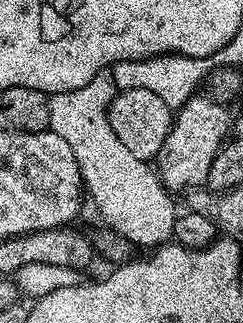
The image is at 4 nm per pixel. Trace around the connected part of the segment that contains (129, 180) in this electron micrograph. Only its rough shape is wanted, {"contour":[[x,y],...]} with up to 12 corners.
{"contour":[[111,71],[47,97],[103,223],[144,250],[176,204],[108,125]]}

